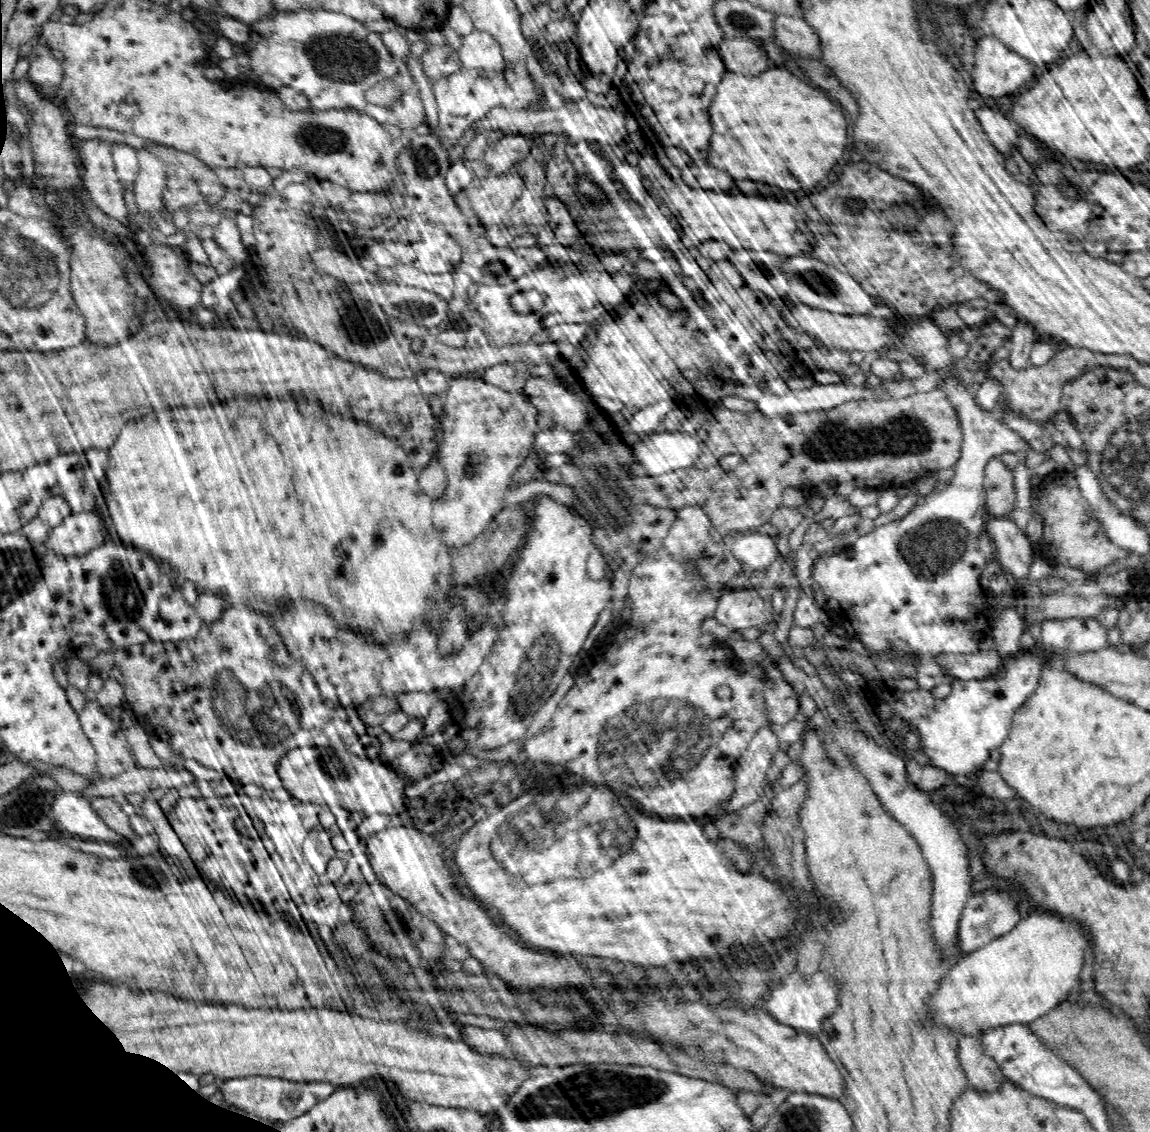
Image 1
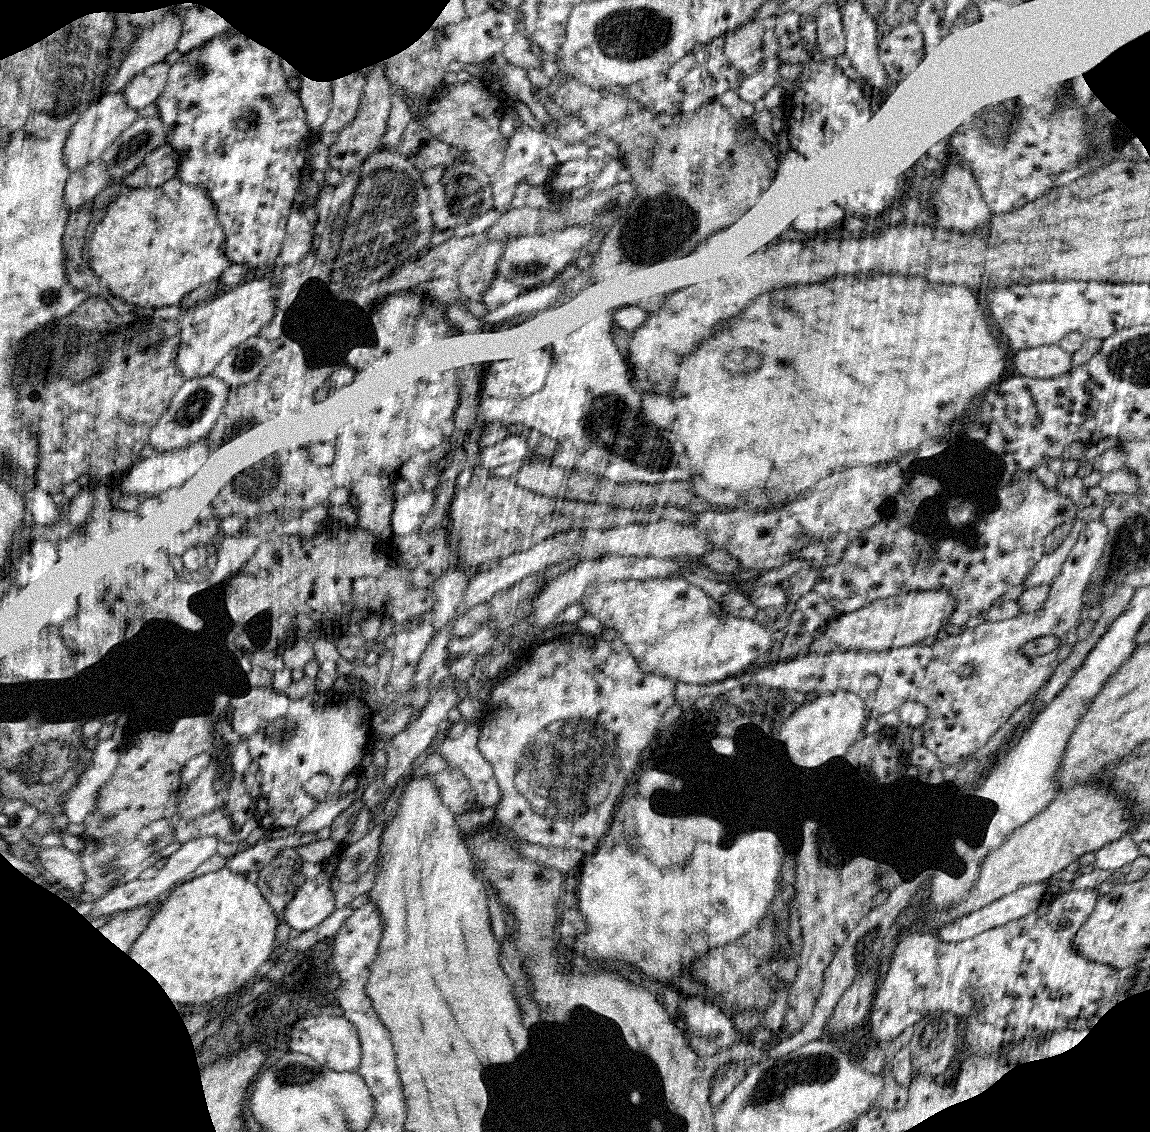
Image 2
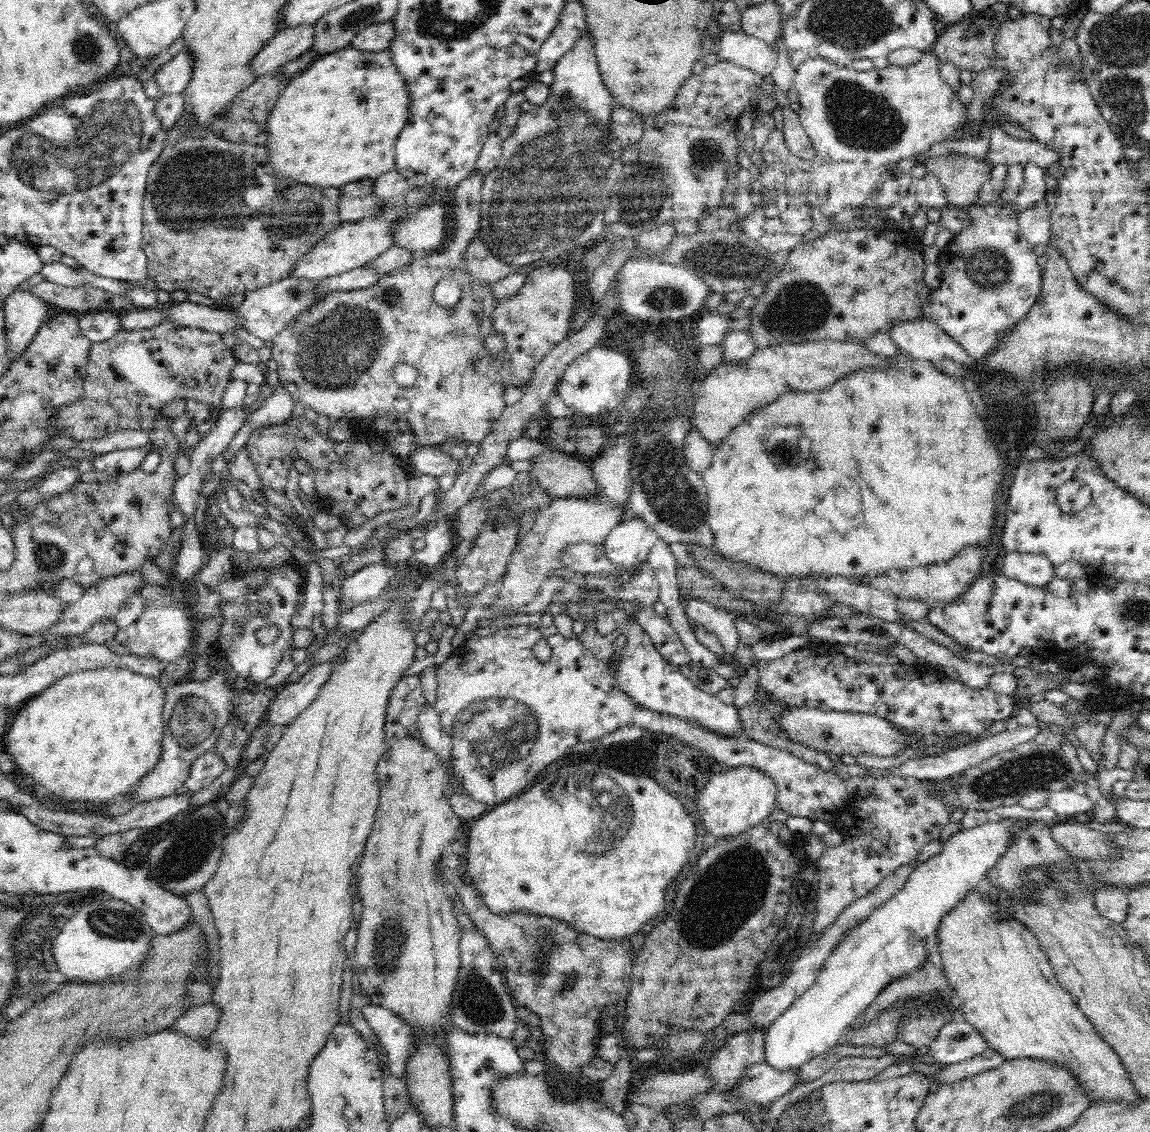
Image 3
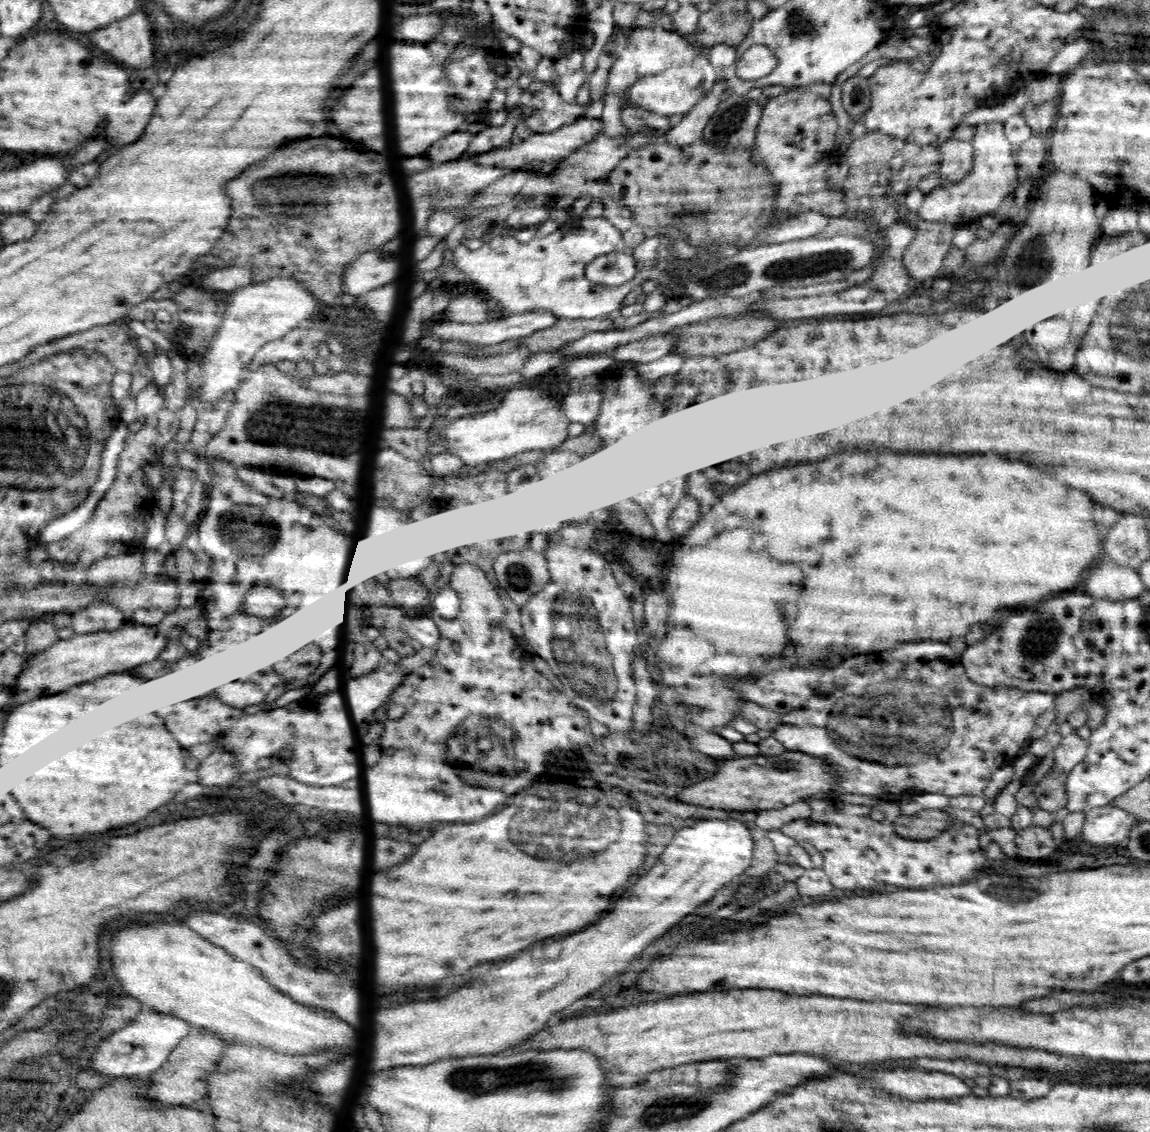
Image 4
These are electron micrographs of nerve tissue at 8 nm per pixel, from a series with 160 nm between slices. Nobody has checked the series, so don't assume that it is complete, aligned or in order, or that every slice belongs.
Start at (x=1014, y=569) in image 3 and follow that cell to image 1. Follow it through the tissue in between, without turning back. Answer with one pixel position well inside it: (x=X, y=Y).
(x=76, y=534)

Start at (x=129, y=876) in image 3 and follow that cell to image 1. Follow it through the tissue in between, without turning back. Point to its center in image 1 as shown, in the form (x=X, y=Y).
(x=987, y=916)

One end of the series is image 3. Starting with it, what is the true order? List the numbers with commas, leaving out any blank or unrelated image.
3, 2, 1, 4

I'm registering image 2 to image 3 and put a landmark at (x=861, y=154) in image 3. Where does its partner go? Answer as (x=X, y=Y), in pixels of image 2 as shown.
(x=646, y=63)

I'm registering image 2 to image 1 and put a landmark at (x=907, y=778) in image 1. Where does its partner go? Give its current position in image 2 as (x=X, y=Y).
(x=369, y=909)

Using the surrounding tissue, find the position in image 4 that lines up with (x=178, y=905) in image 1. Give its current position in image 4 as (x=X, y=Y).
(x=993, y=911)

